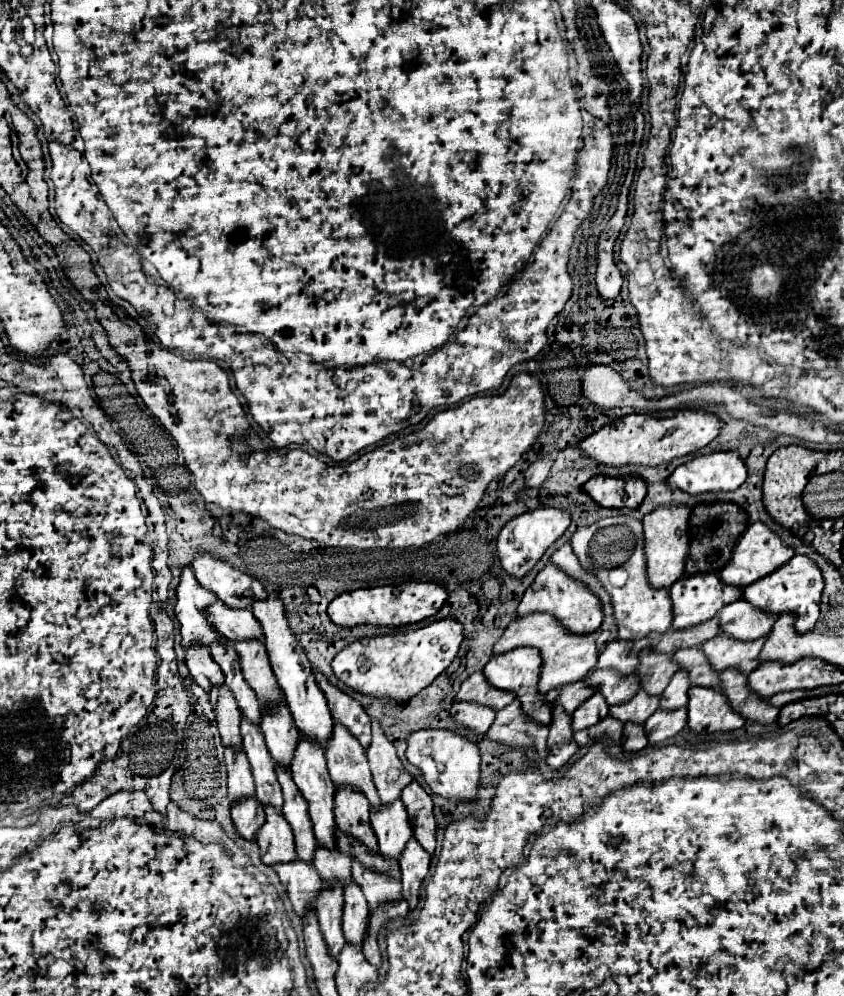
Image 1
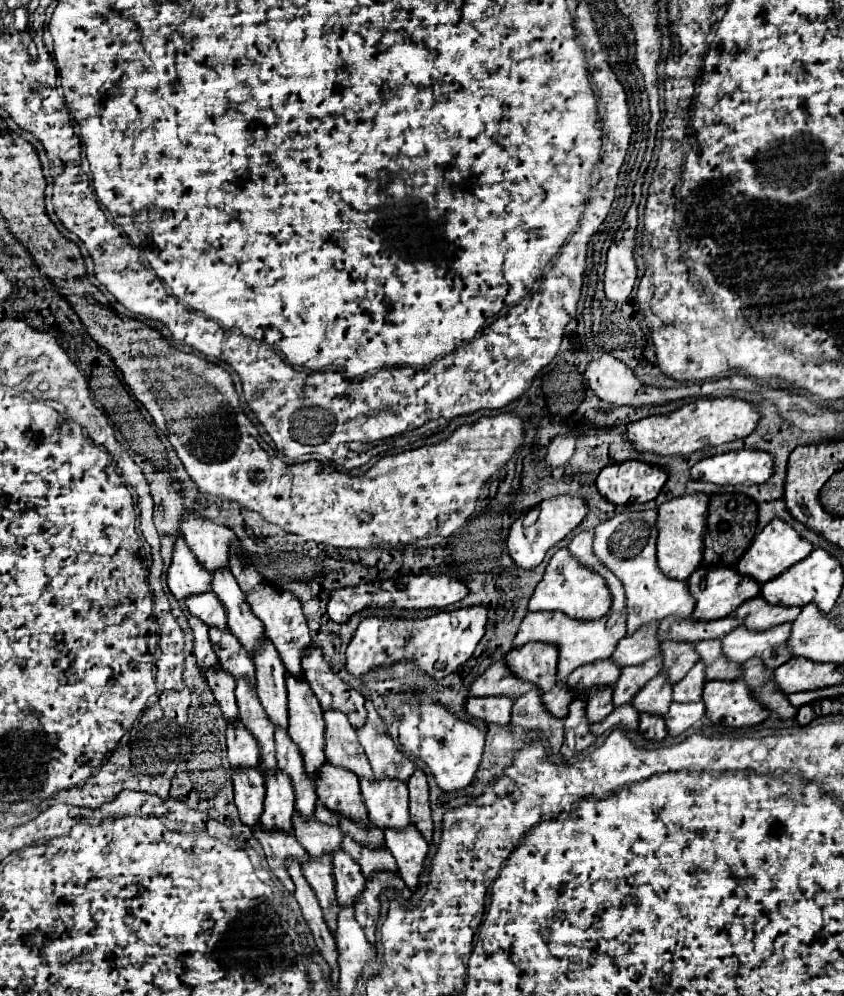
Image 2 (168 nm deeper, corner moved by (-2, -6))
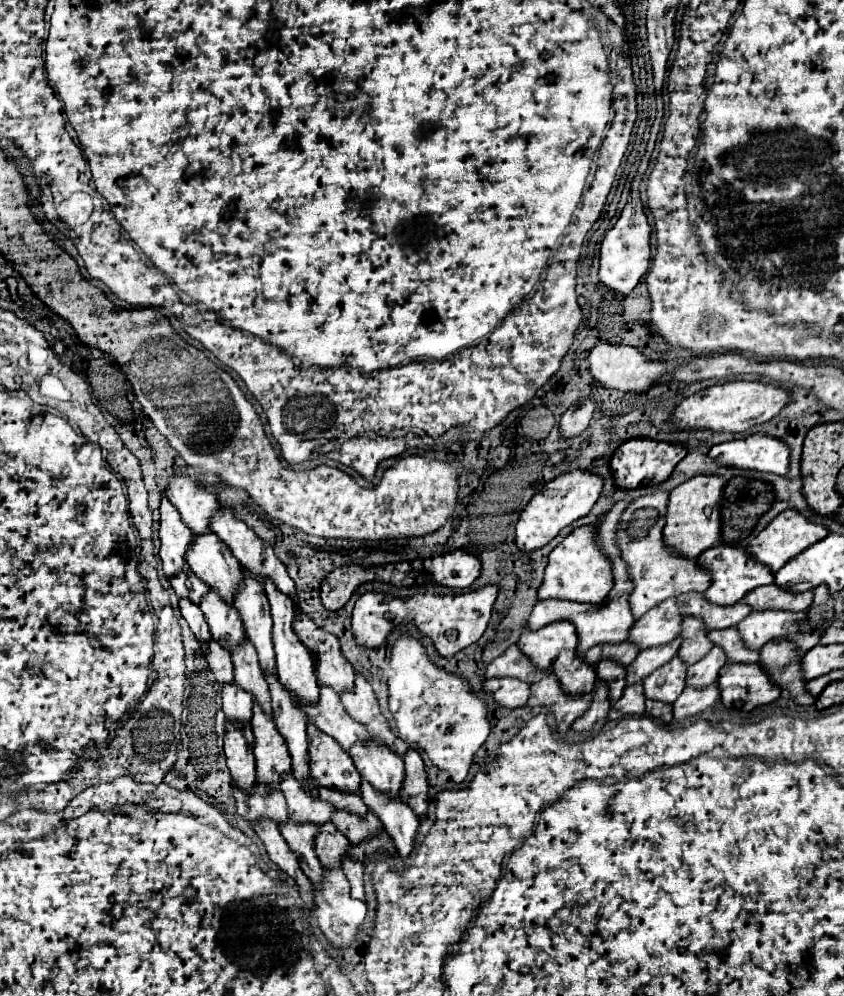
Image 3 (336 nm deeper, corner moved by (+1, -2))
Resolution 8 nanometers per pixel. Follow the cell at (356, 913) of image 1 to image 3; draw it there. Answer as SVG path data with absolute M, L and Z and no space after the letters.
M326 822L318 828L318 834L314 838L314 850L322 864L330 864L330 868L340 868L340 856L344 856L348 848L346 836L338 832L338 828L332 822Z

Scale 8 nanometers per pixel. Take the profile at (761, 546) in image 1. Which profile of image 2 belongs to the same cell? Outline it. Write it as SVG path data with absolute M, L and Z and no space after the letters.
M775 518L775 520L771 520L771 522L755 536L755 540L751 542L751 546L747 548L747 552L745 552L745 554L741 556L741 560L739 560L737 572L739 572L741 576L753 578L753 580L759 582L759 584L765 584L765 582L777 578L781 572L785 572L785 570L791 568L793 564L797 564L797 562L801 562L803 558L807 558L807 556L811 554L811 550L813 550L813 546L811 546L807 540L803 540L791 526L787 526L785 522L781 522L779 518Z

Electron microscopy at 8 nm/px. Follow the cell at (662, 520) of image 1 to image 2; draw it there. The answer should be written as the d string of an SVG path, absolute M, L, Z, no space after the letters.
M685 494L659 506L657 510L657 564L671 580L687 580L701 564L703 532L705 532L707 494Z

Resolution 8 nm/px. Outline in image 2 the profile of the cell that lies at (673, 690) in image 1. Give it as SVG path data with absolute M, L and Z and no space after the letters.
M697 662L687 672L687 676L673 686L673 702L699 702L703 684L705 684L705 668L701 668L701 662Z

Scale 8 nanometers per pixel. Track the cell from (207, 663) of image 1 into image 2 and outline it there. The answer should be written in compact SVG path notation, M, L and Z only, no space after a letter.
M189 616L189 626L193 632L193 656L197 658L197 664L203 672L207 670L219 670L217 656L213 656L213 646L209 644L209 628L201 624L195 616Z

